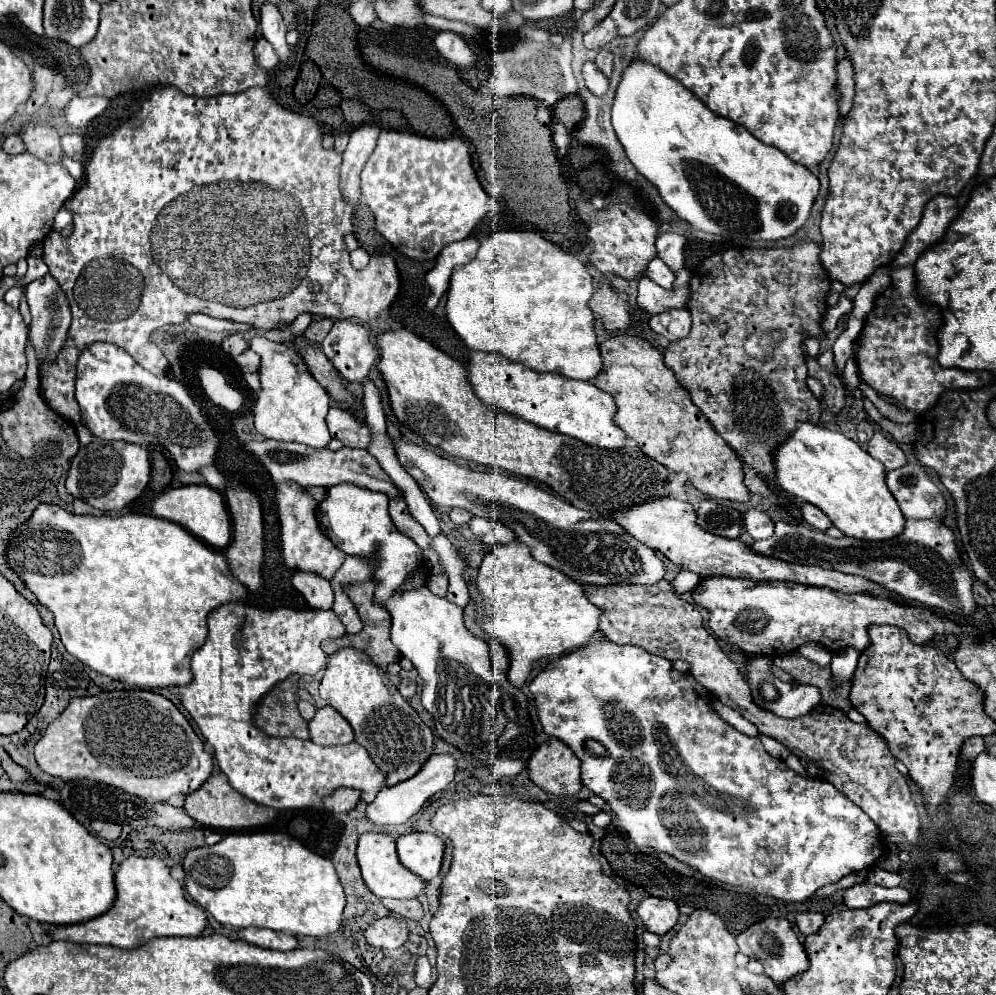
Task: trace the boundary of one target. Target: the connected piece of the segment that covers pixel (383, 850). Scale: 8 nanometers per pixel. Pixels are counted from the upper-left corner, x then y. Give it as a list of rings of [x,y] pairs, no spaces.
[[[373,832],[361,834],[359,846],[357,846],[357,858],[359,858],[361,872],[363,872],[363,880],[377,898],[409,900],[409,898],[419,898],[425,892],[427,882],[401,864],[397,850],[395,850],[395,840],[389,834],[373,834]]]

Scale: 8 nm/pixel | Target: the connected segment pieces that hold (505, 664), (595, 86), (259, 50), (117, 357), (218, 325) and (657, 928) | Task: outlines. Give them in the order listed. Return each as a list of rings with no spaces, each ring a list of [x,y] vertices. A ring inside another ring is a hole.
[[[491,642],[489,652],[491,652],[493,670],[499,672],[499,674],[501,674],[501,672],[507,672],[507,668],[509,668],[509,654],[507,654],[507,648],[503,648],[499,642]]]
[[[585,62],[583,64],[583,78],[585,78],[585,86],[595,96],[603,96],[609,88],[609,78],[595,66],[595,62]]]
[[[259,38],[259,40],[255,42],[253,54],[255,54],[255,62],[257,62],[263,70],[273,70],[273,68],[279,64],[277,54],[273,52],[271,44],[269,44],[265,38]]]
[[[93,344],[83,352],[77,364],[75,398],[81,406],[83,424],[87,424],[97,438],[161,446],[175,458],[177,466],[187,472],[197,472],[215,460],[219,436],[187,394],[185,386],[145,372],[145,368],[115,344]]]
[[[187,314],[187,320],[195,326],[203,326],[207,330],[215,330],[215,332],[221,332],[221,330],[229,330],[229,332],[241,332],[241,330],[249,330],[251,326],[247,324],[237,324],[237,322],[229,322],[229,320],[217,320],[217,318],[211,318],[211,316],[205,316],[205,314]]]
[[[653,896],[641,900],[635,910],[641,922],[647,926],[647,930],[659,936],[671,930],[679,916],[679,908],[673,900],[663,900],[663,898],[653,898]]]

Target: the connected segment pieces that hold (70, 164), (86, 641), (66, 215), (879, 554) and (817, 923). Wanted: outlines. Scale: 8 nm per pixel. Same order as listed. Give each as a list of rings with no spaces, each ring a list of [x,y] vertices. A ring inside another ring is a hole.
[[[63,155],[61,163],[65,166],[65,168],[67,168],[71,176],[78,184],[83,181],[84,167],[81,163],[72,160],[66,155]]]
[[[45,502],[45,504],[39,504],[33,510],[33,514],[11,534],[5,560],[7,560],[7,566],[13,568],[15,574],[25,582],[25,588],[35,594],[39,604],[45,606],[49,612],[53,612],[55,626],[61,634],[61,642],[69,654],[73,654],[83,664],[89,664],[89,668],[93,668],[105,676],[111,676],[119,682],[125,682],[129,686],[137,686],[143,690],[187,684],[191,678],[191,668],[189,668],[191,656],[197,648],[201,648],[205,644],[205,638],[207,638],[207,624],[205,624],[207,614],[225,602],[247,598],[245,586],[229,572],[229,568],[225,568],[225,556],[209,550],[203,542],[199,542],[195,536],[191,536],[179,524],[173,524],[173,522],[167,522],[167,520],[155,518],[155,516],[145,516],[145,514],[127,514],[127,516],[119,516],[119,518],[93,516],[93,514],[77,516],[57,504]]]
[[[61,206],[59,212],[57,212],[57,216],[55,216],[55,224],[53,224],[53,228],[61,232],[61,228],[65,228],[65,226],[71,224],[71,222],[73,222],[73,214],[71,214],[71,210],[67,210],[65,206]]]
[[[907,520],[905,532],[897,536],[897,540],[889,540],[885,544],[869,544],[867,540],[853,538],[835,540],[821,530],[809,528],[807,524],[777,522],[771,538],[755,540],[749,544],[749,548],[755,554],[793,564],[817,564],[821,568],[857,574],[885,586],[887,590],[893,590],[903,598],[917,600],[929,608],[941,608],[965,618],[973,616],[977,608],[971,594],[973,578],[961,560],[955,534],[939,520]]]
[[[801,912],[795,916],[795,920],[797,920],[797,928],[801,930],[801,934],[809,936],[821,928],[821,924],[825,922],[825,916],[821,912]]]

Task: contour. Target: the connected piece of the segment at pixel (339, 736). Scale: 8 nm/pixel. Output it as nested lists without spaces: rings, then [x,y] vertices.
[[[323,706],[317,710],[315,718],[309,722],[311,740],[321,746],[349,744],[353,740],[353,728],[333,706]]]

